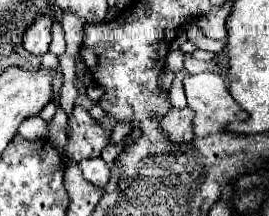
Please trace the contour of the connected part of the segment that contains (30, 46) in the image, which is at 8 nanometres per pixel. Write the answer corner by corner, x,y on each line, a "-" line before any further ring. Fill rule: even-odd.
48,16
38,18
32,24
32,30
24,34
24,48
34,56
46,54
50,48
50,42
52,42
52,18

